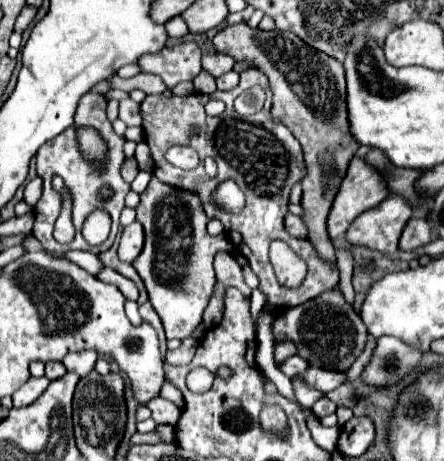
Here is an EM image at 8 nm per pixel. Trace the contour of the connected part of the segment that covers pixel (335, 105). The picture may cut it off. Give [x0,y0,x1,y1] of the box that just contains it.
[214,24,360,260]

